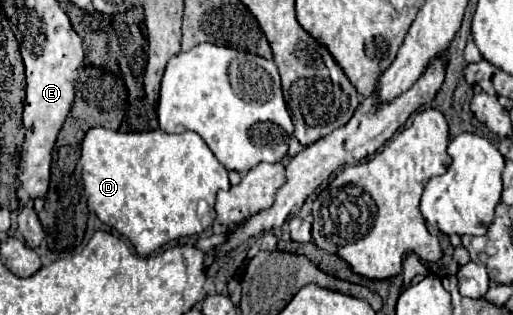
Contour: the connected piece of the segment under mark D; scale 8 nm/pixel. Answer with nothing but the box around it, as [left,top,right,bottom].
[81,128,229,256]

